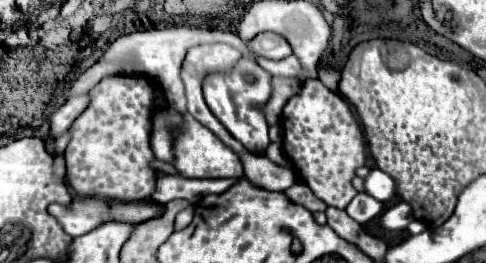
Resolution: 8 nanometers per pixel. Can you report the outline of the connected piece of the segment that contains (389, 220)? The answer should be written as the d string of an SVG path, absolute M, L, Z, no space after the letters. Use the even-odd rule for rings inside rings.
M401 201L381 215L381 227L387 231L403 231L411 223L411 207Z

